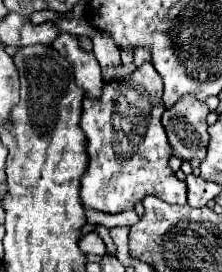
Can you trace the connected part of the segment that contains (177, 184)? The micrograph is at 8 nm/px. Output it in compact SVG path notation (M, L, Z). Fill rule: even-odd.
M143 63L143 67L137 67L137 71L127 79L105 83L99 101L93 101L89 97L83 99L81 129L87 137L87 153L89 153L89 167L81 177L81 201L85 207L103 213L121 213L133 209L135 203L141 201L145 195L157 195L163 201L177 205L187 203L185 181L179 181L167 165L171 157L171 147L167 143L167 135L161 125L161 115L165 111L161 95L163 95L163 81L159 73L151 63Z

